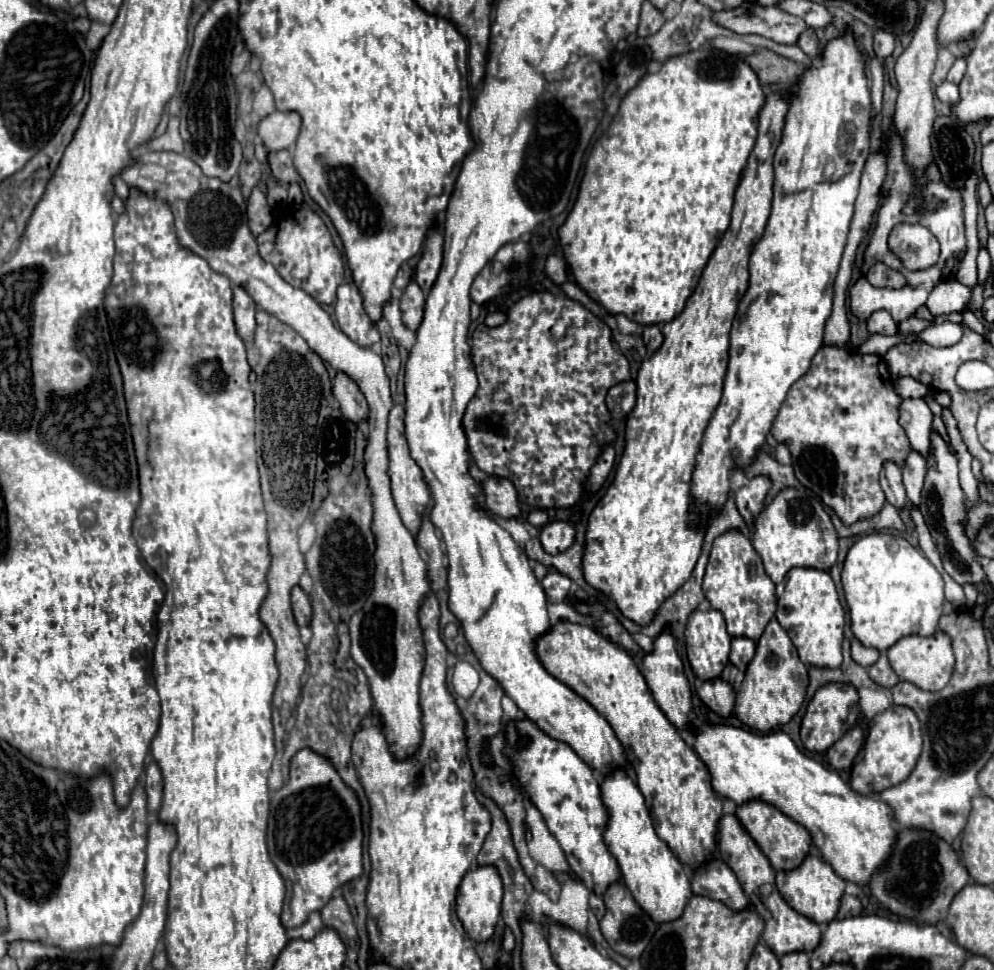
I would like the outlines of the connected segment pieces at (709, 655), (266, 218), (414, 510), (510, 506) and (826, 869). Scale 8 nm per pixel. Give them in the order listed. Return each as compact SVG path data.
M713 608L693 612L687 620L685 644L693 672L701 680L717 678L729 662L731 644L721 612Z
M255 188L247 202L247 216L249 216L249 228L253 236L259 236L273 224L273 214L267 204L265 192L261 188Z
M395 404L391 414L389 414L389 430L387 430L387 450L389 450L387 474L389 474L389 480L391 480L391 492L393 492L395 506L397 506L399 514L401 514L401 520L403 520L403 524L407 526L407 530L411 534L417 534L417 530L421 526L421 512L431 502L431 490L429 490L429 484L425 482L423 470L419 468L419 464L409 454L403 418L405 418L405 406Z
M489 476L481 482L485 508L499 518L519 516L519 498L517 490L509 480L501 480L499 476Z
M809 854L799 868L789 872L777 872L777 890L793 910L821 924L821 922L831 922L837 916L839 902L845 892L845 880L835 874L829 862L823 862L819 856Z

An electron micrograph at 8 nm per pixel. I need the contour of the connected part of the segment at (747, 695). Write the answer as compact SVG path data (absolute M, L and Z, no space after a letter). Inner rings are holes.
M773 618L767 624L763 636L757 640L755 658L749 662L745 680L737 692L735 716L753 730L759 730L759 732L775 730L777 726L787 724L799 712L805 700L807 684L809 684L807 668L799 660L797 650L791 644L791 638L787 636L787 632Z

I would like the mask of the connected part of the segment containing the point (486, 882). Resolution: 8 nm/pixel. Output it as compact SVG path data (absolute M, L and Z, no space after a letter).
M477 866L475 870L467 872L467 876L459 886L459 894L461 896L457 896L457 916L467 936L475 942L489 940L495 932L495 924L501 912L501 898L503 898L503 884L497 870L493 866Z

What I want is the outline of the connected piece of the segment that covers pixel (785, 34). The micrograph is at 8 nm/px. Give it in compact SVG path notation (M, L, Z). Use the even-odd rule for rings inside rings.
M741 4L733 10L715 12L713 20L735 34L759 34L781 44L795 44L807 30L803 18L793 16L777 6L763 8L759 4Z

